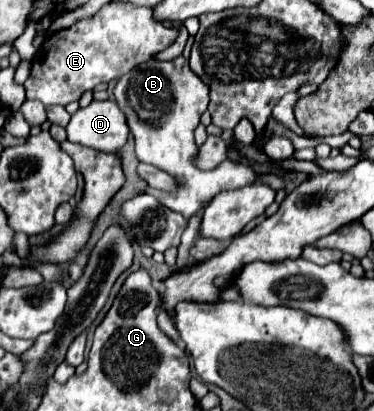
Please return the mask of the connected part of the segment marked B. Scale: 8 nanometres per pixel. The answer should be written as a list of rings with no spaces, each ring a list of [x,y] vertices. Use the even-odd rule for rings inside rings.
[[[179,56],[171,62],[149,60],[123,74],[113,88],[113,94],[119,108],[127,116],[127,124],[135,138],[137,158],[145,164],[159,166],[181,180],[181,188],[177,192],[151,192],[171,210],[189,218],[219,192],[253,182],[255,170],[231,160],[225,160],[225,168],[223,162],[217,166],[217,176],[211,176],[211,172],[201,172],[193,166],[193,156],[197,154],[193,130],[199,126],[201,114],[209,106],[209,86],[189,68],[187,58]]]

